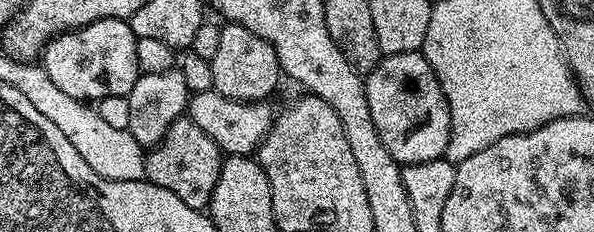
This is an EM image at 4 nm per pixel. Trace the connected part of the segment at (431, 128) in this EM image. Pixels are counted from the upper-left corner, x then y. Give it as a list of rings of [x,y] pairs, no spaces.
[[[412,50],[386,54],[364,79],[367,108],[371,108],[375,132],[379,132],[383,148],[391,152],[393,159],[410,166],[444,155],[451,136],[451,112],[447,96],[443,96],[443,88],[424,53]]]

